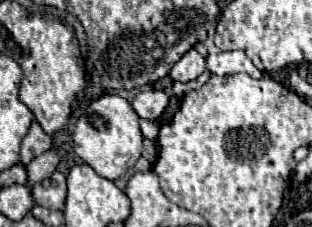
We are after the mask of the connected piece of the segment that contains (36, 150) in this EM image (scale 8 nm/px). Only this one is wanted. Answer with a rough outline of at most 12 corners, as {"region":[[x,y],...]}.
{"region":[[31,122],[27,136],[21,140],[23,166],[53,146],[37,122]]}

